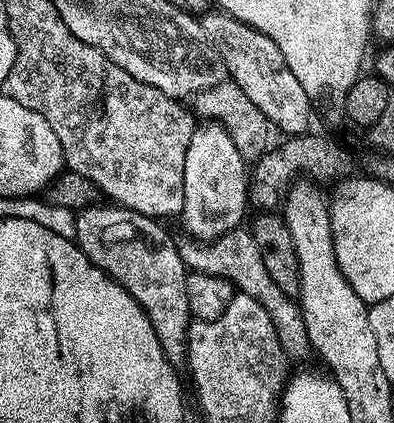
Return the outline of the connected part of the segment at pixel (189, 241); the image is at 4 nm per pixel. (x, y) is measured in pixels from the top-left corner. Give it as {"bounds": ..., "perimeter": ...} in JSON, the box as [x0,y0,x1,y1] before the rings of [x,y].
{"bounds":[173,227,310,360],"perimeter":[[[239,227],[207,242],[202,242],[201,239],[187,233],[179,234],[173,236],[175,248],[178,249],[189,272],[197,275],[217,275],[223,279],[229,279],[239,294],[254,297],[254,301],[258,301],[262,309],[270,313],[274,321],[274,329],[278,333],[278,341],[289,360],[304,359],[310,355],[310,344],[304,319],[300,315],[300,304],[293,296],[282,293],[282,289],[274,285],[270,273],[266,273],[266,265],[262,265],[262,253],[259,253],[258,243],[251,230]]]}

